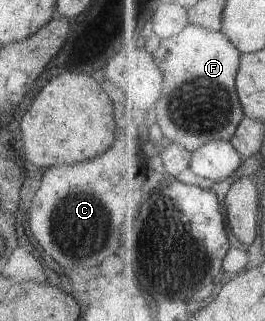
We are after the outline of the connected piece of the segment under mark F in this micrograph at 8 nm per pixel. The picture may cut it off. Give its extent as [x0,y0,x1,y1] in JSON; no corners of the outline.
[152,23,246,153]

